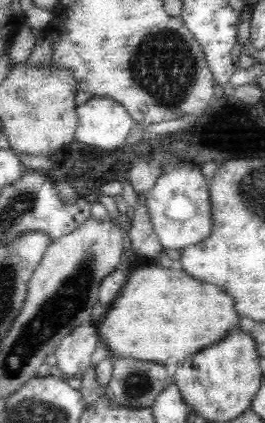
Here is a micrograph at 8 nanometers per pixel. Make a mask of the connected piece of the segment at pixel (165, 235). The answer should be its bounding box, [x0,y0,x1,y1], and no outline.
[146,163,212,249]

